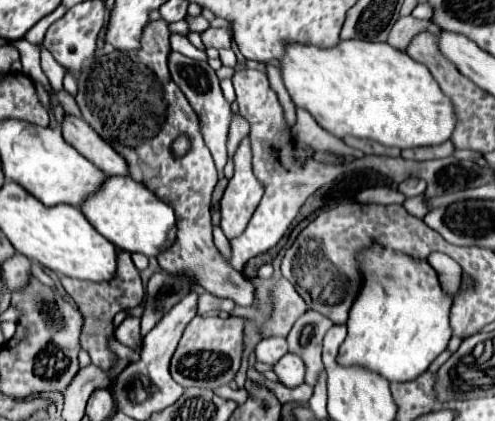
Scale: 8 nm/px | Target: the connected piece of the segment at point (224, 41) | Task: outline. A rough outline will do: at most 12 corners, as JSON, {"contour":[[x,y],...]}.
{"contour":[[209,28],[203,36],[205,46],[229,48],[233,28]]}

